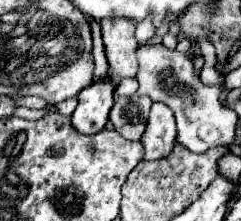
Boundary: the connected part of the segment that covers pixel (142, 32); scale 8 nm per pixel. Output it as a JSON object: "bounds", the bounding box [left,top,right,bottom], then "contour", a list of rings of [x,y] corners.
{"bounds":[136,18,156,44],"contour":[[[144,18],[144,20],[136,26],[136,40],[138,40],[140,44],[144,44],[146,40],[150,40],[154,34],[156,34],[156,28],[154,28],[154,24],[152,24],[152,18]]]}

